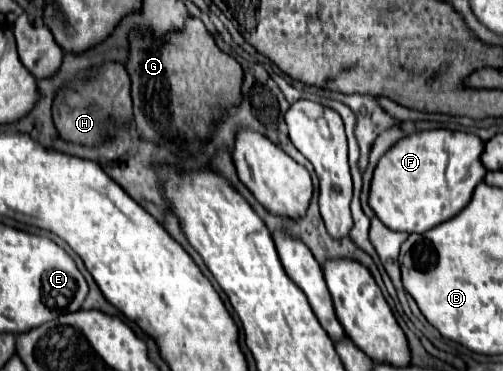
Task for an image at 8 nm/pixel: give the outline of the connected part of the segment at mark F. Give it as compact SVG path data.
M445 128L409 134L381 156L371 180L369 206L395 232L423 234L459 214L487 172L481 164L483 142L475 134Z

